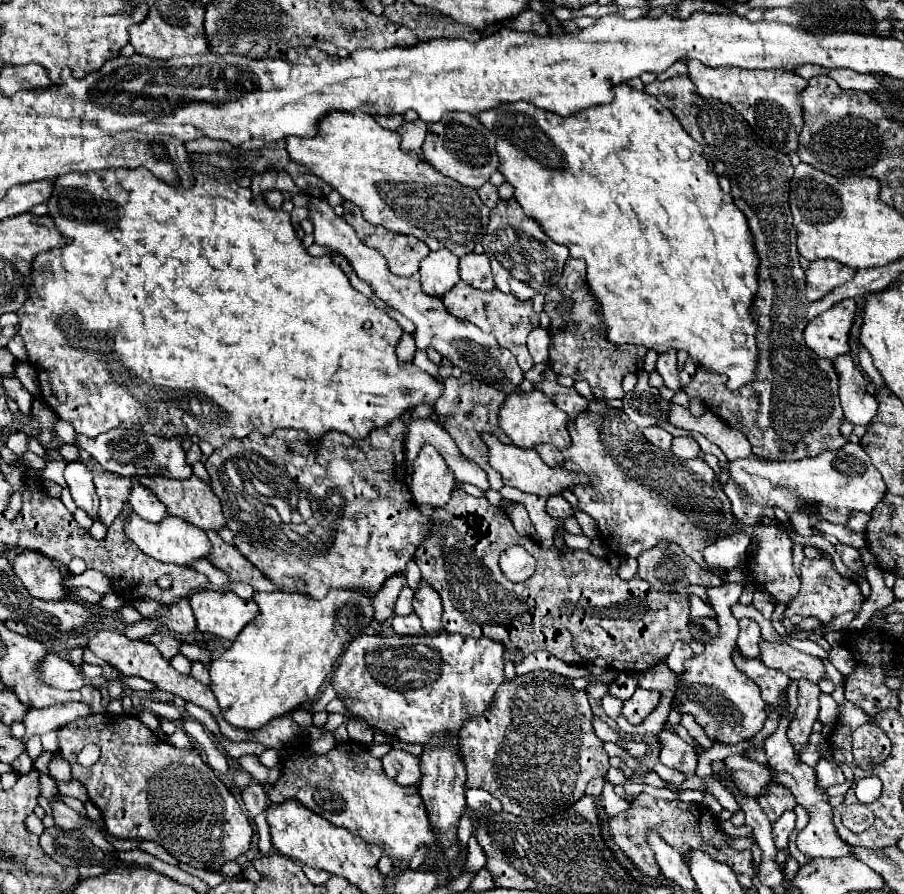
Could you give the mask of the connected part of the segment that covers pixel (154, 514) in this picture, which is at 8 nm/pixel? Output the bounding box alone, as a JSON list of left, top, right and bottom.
[129,482,169,522]

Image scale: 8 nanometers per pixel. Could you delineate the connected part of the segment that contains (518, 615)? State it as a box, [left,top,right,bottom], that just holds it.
[415,490,691,672]

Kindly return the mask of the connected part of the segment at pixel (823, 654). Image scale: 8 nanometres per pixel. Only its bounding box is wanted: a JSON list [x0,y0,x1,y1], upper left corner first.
[781,636,829,660]

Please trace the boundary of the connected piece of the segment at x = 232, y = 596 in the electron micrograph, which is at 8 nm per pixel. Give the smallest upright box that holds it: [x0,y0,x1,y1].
[189,590,257,640]

